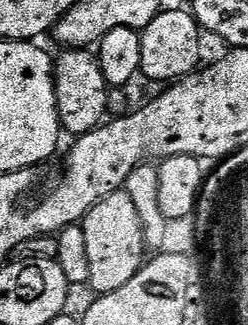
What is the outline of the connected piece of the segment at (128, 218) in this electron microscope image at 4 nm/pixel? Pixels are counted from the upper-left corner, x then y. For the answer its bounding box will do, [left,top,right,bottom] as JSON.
[80,190,148,294]

